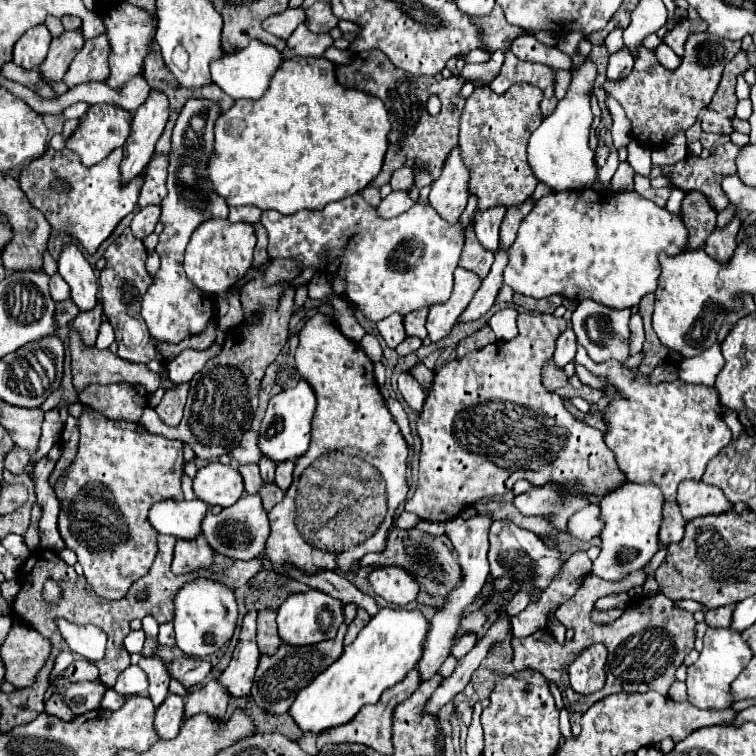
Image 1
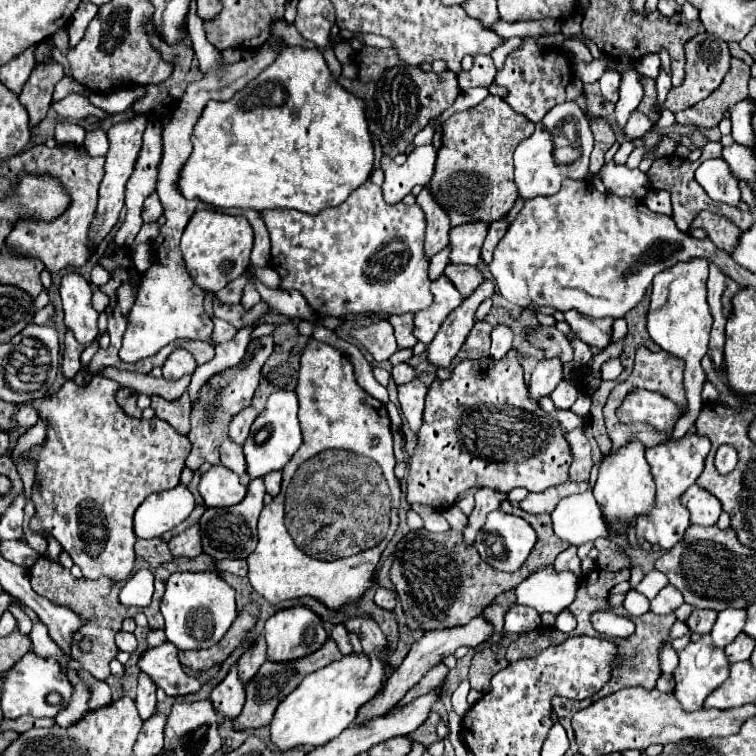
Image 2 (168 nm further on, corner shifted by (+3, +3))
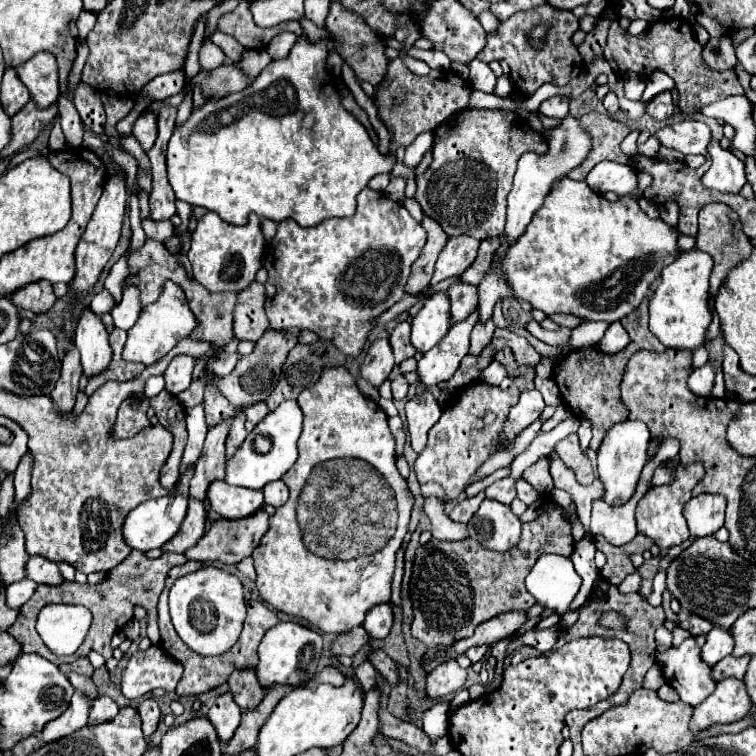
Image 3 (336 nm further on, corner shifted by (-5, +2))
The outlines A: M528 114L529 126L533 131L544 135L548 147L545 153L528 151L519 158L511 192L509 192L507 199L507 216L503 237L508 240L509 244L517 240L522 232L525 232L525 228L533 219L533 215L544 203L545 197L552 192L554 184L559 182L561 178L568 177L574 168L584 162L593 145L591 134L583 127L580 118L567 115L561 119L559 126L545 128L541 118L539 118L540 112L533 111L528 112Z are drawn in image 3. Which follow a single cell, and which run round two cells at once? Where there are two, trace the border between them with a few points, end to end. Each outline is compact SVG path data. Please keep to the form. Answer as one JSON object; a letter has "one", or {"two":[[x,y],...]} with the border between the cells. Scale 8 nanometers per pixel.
{"A":"one"}

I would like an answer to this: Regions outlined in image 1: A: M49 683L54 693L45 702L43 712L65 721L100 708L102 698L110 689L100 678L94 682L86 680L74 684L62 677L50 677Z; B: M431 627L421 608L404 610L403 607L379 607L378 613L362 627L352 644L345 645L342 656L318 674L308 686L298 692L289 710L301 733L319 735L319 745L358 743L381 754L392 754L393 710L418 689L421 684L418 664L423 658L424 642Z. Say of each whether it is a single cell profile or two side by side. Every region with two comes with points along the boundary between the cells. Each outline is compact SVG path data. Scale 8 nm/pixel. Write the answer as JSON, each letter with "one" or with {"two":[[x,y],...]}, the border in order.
{"A":{"two":[[54,692],[58,692],[77,714]]},"B":{"two":[[417,667],[401,681],[386,689],[377,701],[364,705],[350,721],[318,734]]}}

